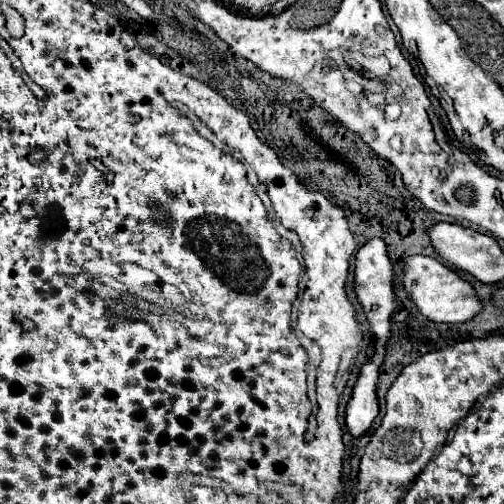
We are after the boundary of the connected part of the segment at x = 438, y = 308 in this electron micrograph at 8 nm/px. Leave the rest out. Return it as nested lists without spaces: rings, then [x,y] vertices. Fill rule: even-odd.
[[[411,256],[403,272],[403,286],[409,292],[413,304],[419,308],[419,312],[433,322],[447,322],[447,324],[469,322],[483,310],[483,304],[475,288],[467,280],[457,276],[451,268],[441,264],[437,258]]]

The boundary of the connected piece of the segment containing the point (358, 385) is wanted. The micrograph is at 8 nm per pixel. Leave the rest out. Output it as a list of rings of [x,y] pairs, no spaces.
[[[372,361],[365,363],[353,388],[353,396],[345,410],[345,424],[353,436],[365,434],[375,416],[379,414],[379,402],[377,399],[377,382],[379,367]]]

